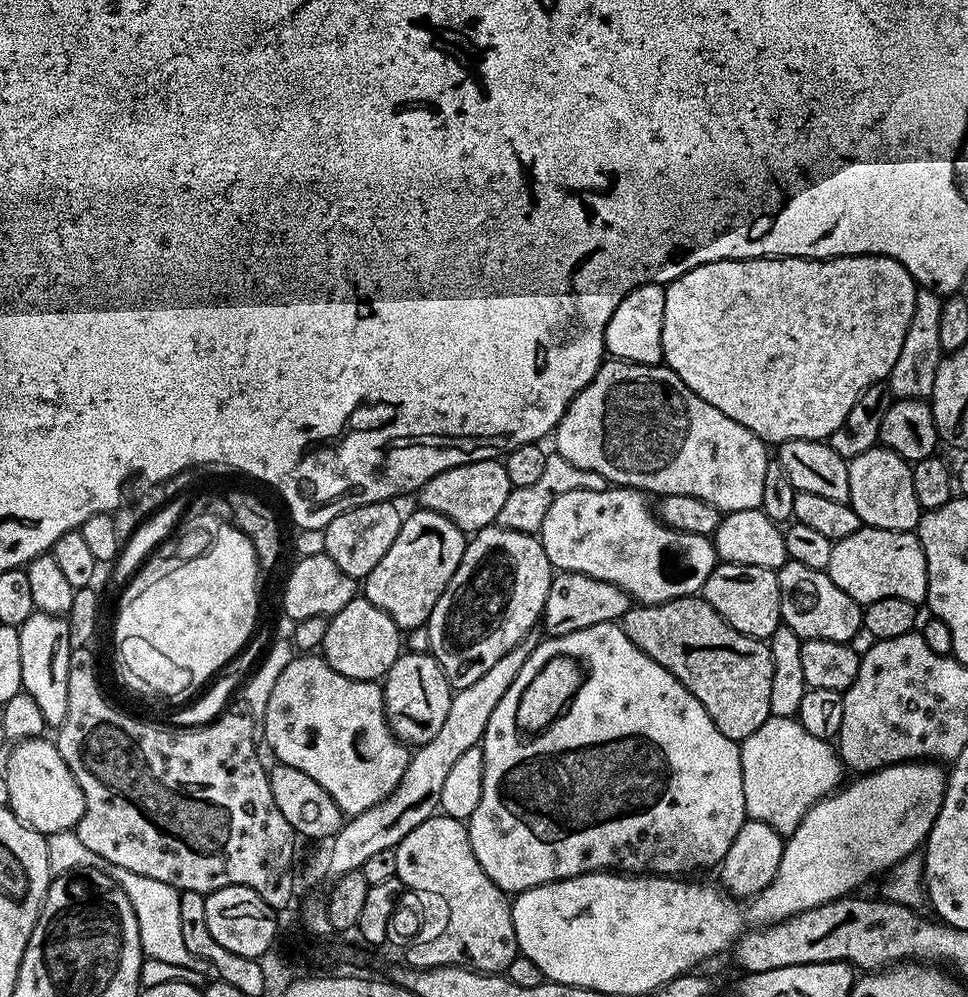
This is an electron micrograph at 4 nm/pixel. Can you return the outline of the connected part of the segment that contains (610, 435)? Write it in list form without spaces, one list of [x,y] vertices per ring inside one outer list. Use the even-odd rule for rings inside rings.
[[[605,359],[600,369],[594,374],[594,378],[575,396],[566,410],[566,414],[558,422],[554,433],[555,440],[555,455],[566,458],[566,462],[570,462],[582,470],[602,474],[602,478],[606,478],[609,485],[612,486],[635,488],[645,494],[657,492],[657,497],[660,498],[674,494],[686,494],[694,498],[702,498],[702,502],[710,502],[724,514],[759,508],[762,502],[762,482],[766,478],[766,466],[770,459],[770,452],[764,441],[758,439],[750,430],[746,430],[746,426],[734,422],[734,418],[726,418],[726,414],[722,414],[722,410],[710,406],[710,402],[698,398],[698,394],[694,394],[694,390],[690,390],[690,386],[686,386],[686,382],[682,382],[682,378],[678,378],[678,374],[663,363],[635,364],[629,360]]]

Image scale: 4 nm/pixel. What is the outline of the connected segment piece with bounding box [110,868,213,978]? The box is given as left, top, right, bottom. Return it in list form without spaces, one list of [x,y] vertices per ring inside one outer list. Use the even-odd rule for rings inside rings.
[[[112,868],[110,875],[134,906],[140,945],[147,959],[170,962],[170,966],[186,966],[186,970],[194,970],[205,978],[213,975],[210,962],[206,962],[206,958],[198,958],[198,954],[192,953],[182,939],[182,921],[178,910],[180,892],[177,888],[166,886],[166,882],[158,882],[155,878],[146,878],[146,874],[134,874],[134,870]]]

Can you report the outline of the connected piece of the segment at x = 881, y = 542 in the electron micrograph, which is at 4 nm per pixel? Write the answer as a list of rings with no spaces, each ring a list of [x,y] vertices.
[[[861,526],[850,538],[833,543],[826,571],[838,590],[846,590],[862,606],[882,598],[902,598],[920,606],[928,598],[928,559],[912,532]]]

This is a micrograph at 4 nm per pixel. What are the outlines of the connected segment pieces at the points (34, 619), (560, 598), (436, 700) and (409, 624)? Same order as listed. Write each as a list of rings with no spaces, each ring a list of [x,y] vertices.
[[[34,611],[20,624],[23,691],[38,702],[45,725],[59,726],[66,718],[66,686],[70,682],[70,630],[65,617]]]
[[[557,571],[550,582],[550,594],[546,594],[542,628],[548,636],[574,634],[574,630],[586,630],[586,626],[611,624],[623,621],[634,601],[618,586],[602,582],[577,572]]]
[[[405,651],[390,666],[388,675],[383,677],[384,712],[388,715],[388,725],[398,740],[409,746],[422,746],[438,734],[446,714],[450,711],[453,688],[448,684],[442,666],[427,652]]]
[[[415,511],[401,519],[398,538],[386,550],[382,562],[362,580],[363,599],[374,602],[378,610],[386,610],[402,630],[427,625],[438,598],[442,598],[450,578],[454,578],[458,562],[462,562],[466,543],[466,533],[454,526],[450,518],[437,512]]]

